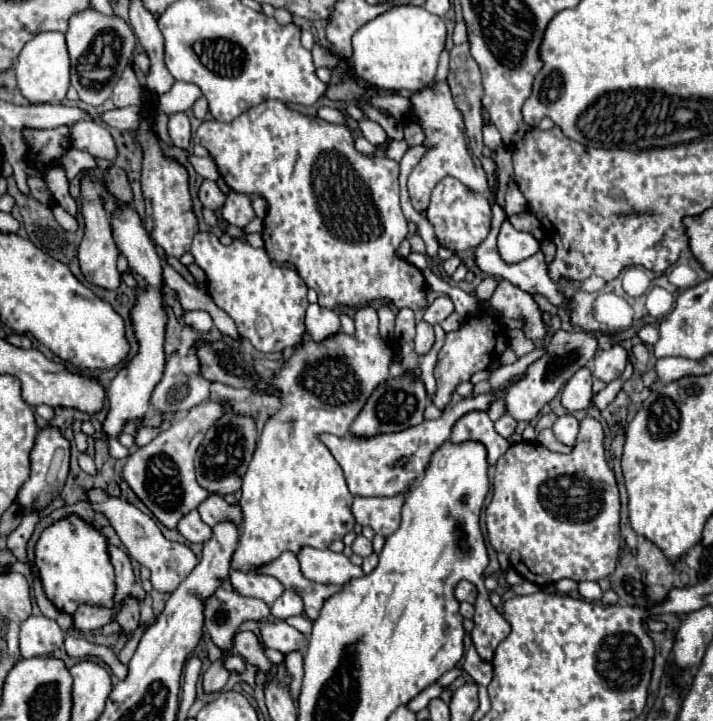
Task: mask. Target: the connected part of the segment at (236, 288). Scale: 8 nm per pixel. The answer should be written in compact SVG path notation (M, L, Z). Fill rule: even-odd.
M197 233L191 245L195 263L207 275L207 291L237 325L241 337L249 339L257 351L271 353L297 347L305 335L307 285L295 269L271 263L265 249L255 249L247 241L235 239L229 247L221 245L213 233Z

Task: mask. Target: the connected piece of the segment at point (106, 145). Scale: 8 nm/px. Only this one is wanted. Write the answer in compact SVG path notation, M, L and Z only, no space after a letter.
M81 119L69 125L69 145L79 151L87 151L99 159L113 161L117 157L111 133L93 119Z

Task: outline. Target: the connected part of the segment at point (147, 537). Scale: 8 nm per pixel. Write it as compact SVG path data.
M101 489L89 491L89 501L91 501L91 505L93 505L95 511L103 513L111 521L113 529L117 531L119 539L127 547L129 555L133 559L137 559L141 565L145 565L145 567L151 569L151 583L153 583L155 591L159 591L159 593L173 593L173 589L177 589L177 585L195 569L195 565L197 565L195 553L187 545L167 541L161 535L161 531L155 525L155 521L151 517L147 517L145 513L141 513L131 503L127 503L123 499L117 499L117 497L109 497Z

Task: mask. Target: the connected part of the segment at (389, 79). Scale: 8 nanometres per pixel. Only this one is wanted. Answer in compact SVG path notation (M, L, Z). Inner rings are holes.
M397 5L365 23L353 35L355 71L381 89L417 91L435 79L439 55L445 49L445 21L415 5Z

